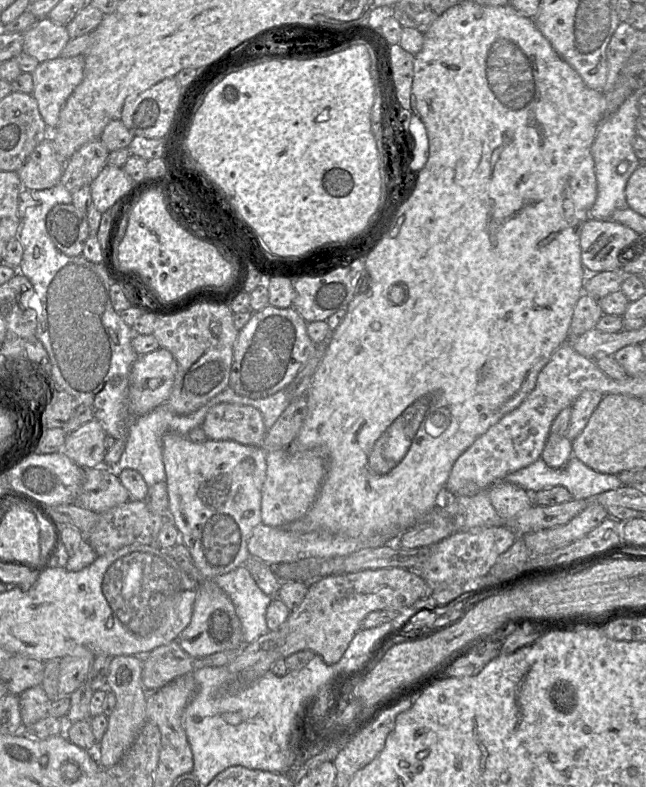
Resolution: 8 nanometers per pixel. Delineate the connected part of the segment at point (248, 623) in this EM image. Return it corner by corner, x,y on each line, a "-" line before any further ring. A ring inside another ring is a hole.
244,565
226,574
217,576
215,582
229,597
235,607
236,614
242,626
243,644
250,644
269,631
266,622
266,611
274,597
266,595
258,587
254,578

